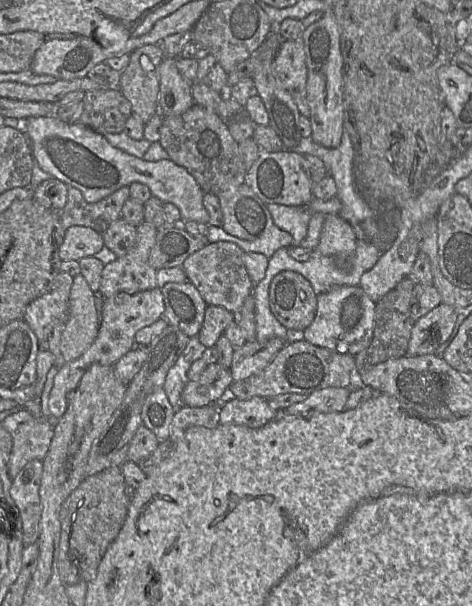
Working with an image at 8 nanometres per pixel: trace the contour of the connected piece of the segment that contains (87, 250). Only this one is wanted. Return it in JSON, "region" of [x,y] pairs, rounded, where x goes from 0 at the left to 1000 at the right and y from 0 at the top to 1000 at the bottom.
{"region":[[[150,373],[138,380],[125,426],[131,431],[167,431],[199,422],[218,406],[216,386],[189,375]]]}

